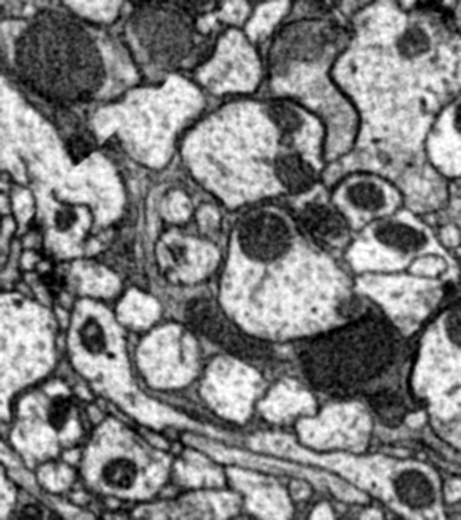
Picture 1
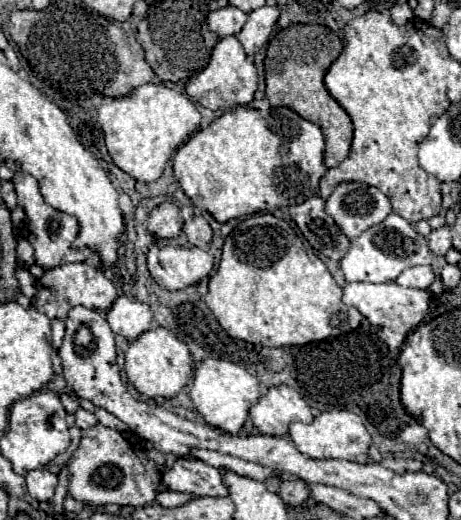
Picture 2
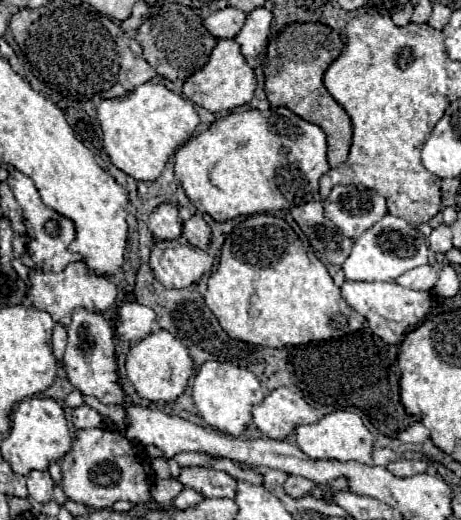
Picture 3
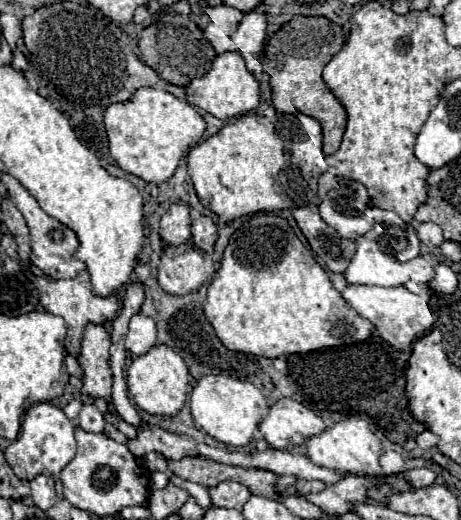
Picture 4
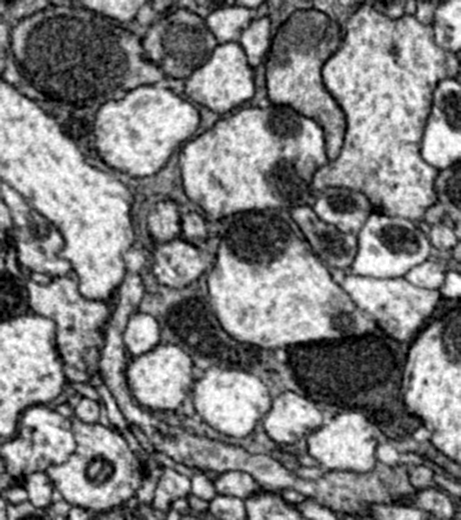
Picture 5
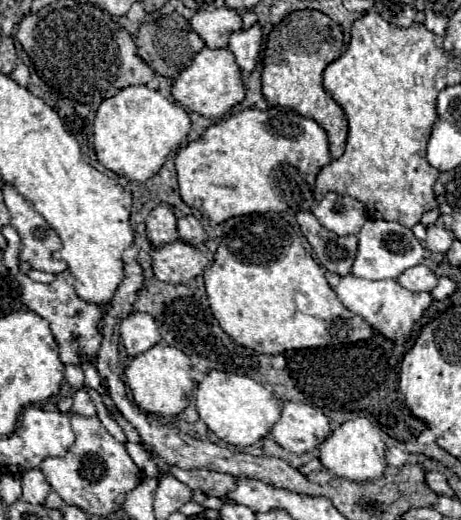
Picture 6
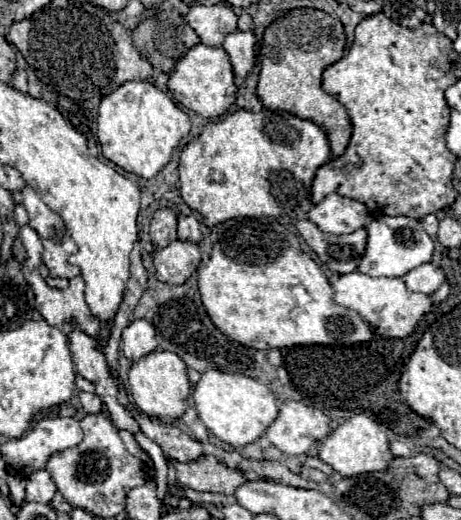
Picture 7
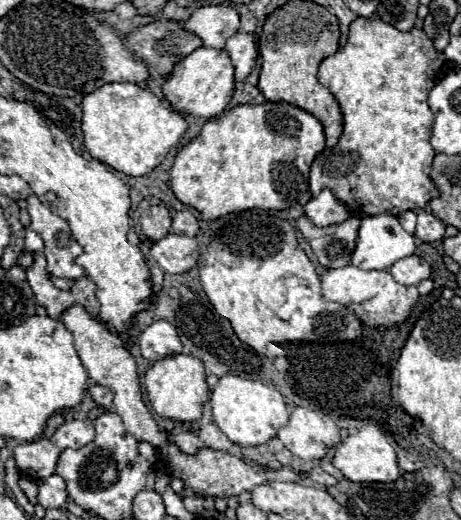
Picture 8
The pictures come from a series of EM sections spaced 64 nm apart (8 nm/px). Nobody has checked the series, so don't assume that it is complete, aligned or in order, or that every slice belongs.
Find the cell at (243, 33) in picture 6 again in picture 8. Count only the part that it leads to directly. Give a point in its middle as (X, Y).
(244, 53)

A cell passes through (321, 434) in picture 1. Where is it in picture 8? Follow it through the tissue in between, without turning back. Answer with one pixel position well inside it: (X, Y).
(370, 457)

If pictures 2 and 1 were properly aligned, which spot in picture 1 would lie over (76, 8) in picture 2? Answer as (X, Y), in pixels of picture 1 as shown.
(63, 14)

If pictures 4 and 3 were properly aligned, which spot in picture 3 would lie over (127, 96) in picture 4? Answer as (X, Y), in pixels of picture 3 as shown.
(122, 92)

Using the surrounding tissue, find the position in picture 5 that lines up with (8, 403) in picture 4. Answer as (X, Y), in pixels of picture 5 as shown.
(1, 403)

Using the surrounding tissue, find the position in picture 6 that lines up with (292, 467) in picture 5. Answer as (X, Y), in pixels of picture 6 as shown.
(301, 474)

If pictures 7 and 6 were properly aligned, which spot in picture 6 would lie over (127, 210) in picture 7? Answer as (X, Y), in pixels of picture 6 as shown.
(117, 212)

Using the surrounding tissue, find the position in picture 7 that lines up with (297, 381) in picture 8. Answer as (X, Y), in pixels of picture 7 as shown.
(291, 375)

